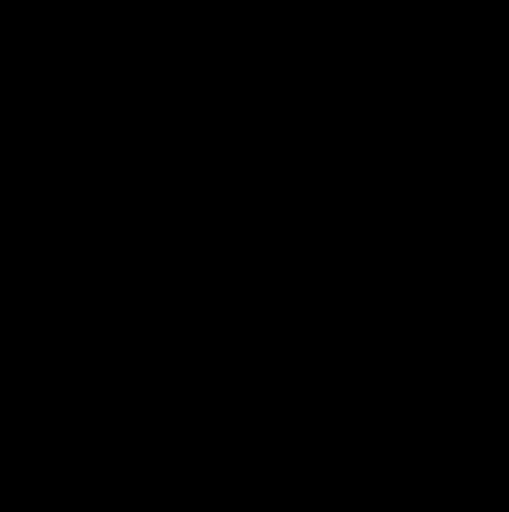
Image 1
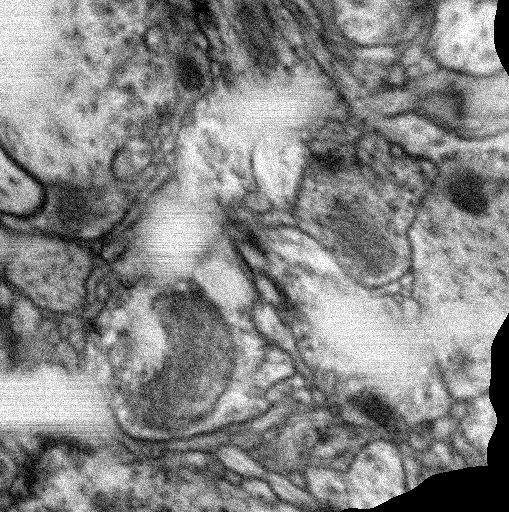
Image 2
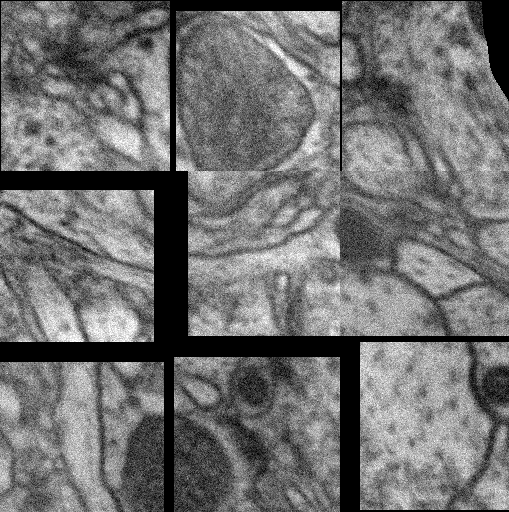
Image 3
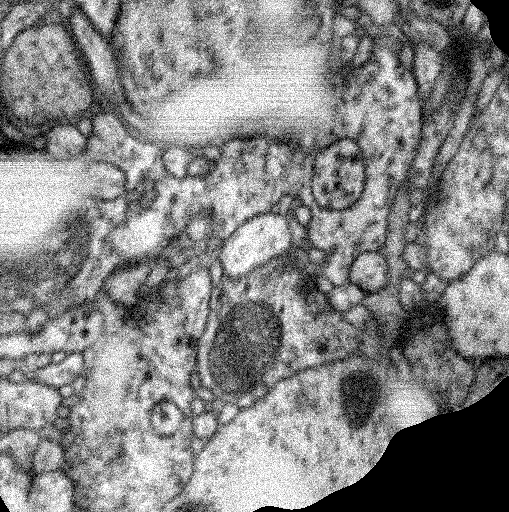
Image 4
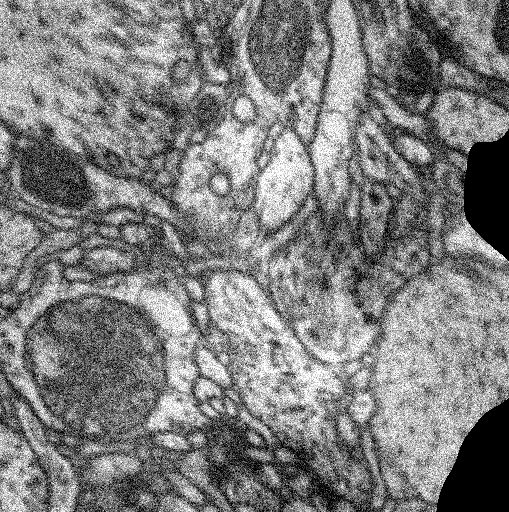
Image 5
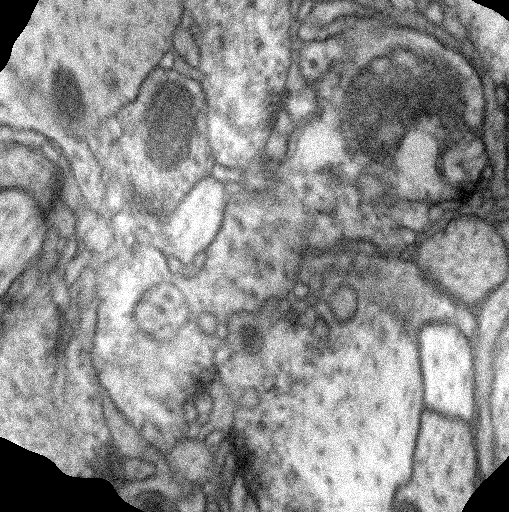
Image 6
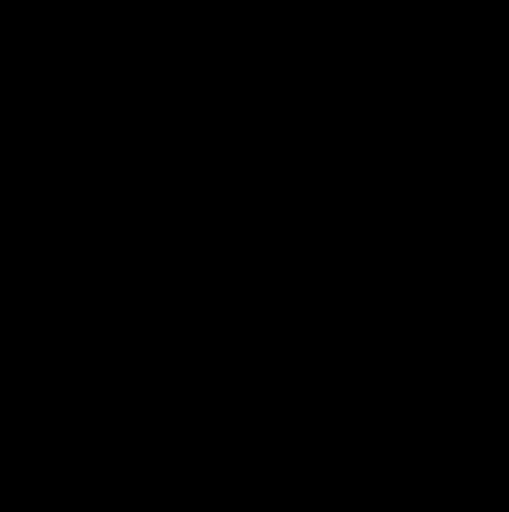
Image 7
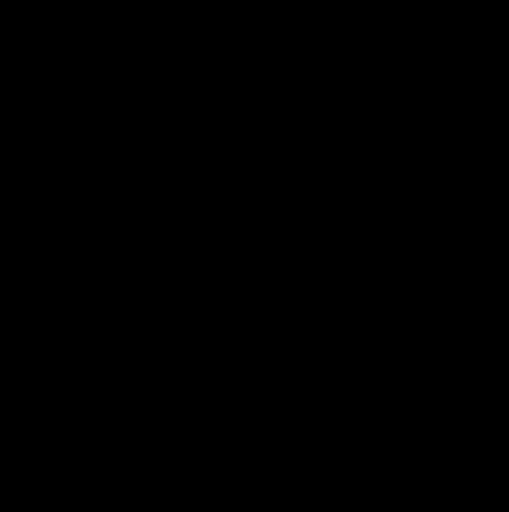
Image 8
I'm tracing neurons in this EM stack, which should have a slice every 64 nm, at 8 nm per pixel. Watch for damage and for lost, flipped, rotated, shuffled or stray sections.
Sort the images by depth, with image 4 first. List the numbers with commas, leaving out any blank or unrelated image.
4, 6, 2, 5, 3

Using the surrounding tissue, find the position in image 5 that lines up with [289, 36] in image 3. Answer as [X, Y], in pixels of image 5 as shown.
[23, 423]

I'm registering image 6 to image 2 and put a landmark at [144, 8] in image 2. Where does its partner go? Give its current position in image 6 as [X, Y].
[256, 408]

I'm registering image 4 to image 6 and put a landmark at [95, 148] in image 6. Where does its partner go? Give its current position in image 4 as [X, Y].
[345, 348]

